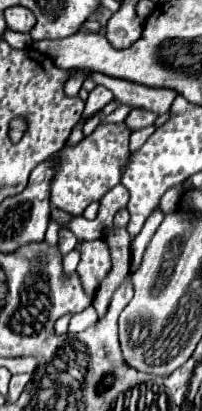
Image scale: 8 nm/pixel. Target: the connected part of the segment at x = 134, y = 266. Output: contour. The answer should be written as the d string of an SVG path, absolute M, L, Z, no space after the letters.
M157 209L155 215L151 215L151 219L147 219L147 223L141 229L141 233L133 237L133 241L131 241L131 271L137 271L139 269L141 259L143 259L143 253L147 249L147 243L151 241L153 233L159 227L161 221L163 221L163 213Z

